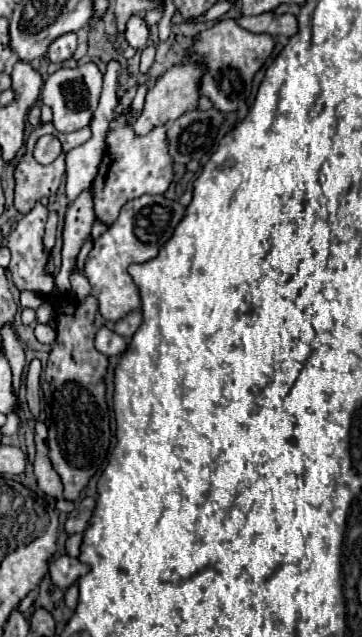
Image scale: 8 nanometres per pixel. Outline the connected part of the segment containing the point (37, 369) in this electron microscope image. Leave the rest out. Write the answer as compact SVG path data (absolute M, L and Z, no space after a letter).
M35 359L31 361L27 373L27 403L35 419L39 417L39 375L41 375L41 363Z

